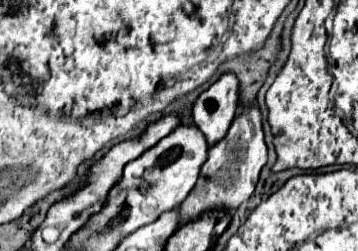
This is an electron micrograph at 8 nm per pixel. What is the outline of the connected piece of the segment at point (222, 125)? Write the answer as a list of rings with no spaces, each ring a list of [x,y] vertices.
[[[223,75],[207,91],[199,95],[193,107],[193,121],[205,135],[207,145],[221,141],[227,135],[229,123],[237,113],[237,79],[235,75]]]

